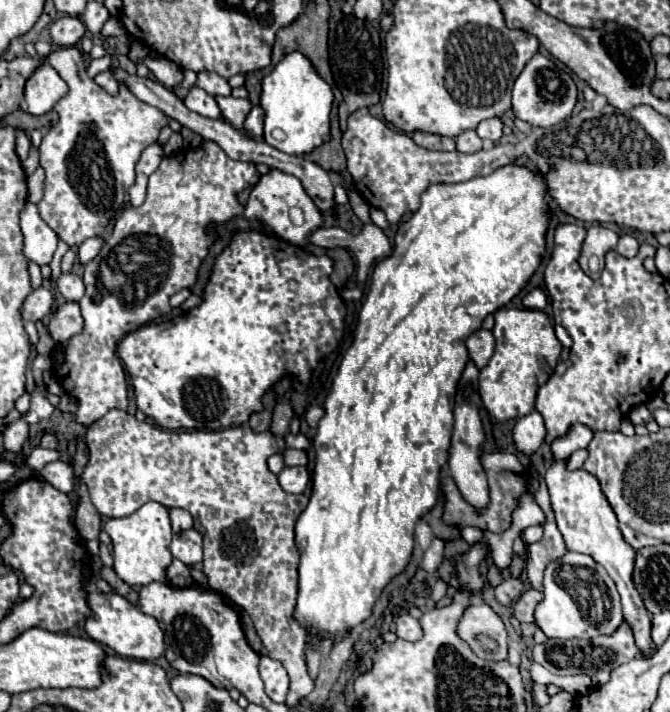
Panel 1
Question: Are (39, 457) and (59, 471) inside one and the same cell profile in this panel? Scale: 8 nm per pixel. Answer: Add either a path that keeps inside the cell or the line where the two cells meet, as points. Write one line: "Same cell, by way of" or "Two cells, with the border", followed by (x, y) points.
Two cells, with the border (38, 472), (39, 470), (45, 468), (45, 466), (49, 464), (49, 462), (55, 462), (60, 459)

